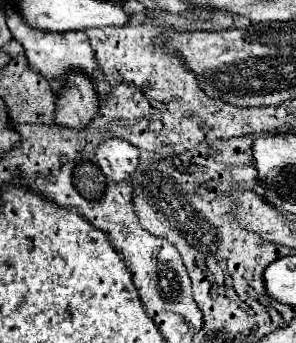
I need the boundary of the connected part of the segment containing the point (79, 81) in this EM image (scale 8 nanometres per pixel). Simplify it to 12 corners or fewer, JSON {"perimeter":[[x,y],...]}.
{"perimeter":[[72,73],[56,99],[56,123],[86,129],[98,113],[94,85]]}

